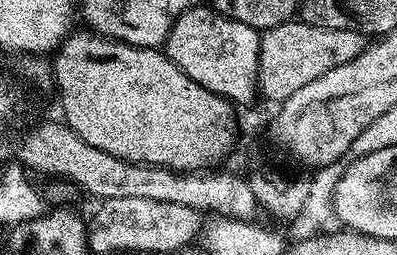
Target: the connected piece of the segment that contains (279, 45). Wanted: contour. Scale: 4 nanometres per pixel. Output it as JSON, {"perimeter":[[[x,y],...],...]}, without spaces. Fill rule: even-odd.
{"perimeter":[[[294,19],[285,21],[273,29],[261,33],[261,54],[259,55],[259,93],[262,98],[280,103],[287,100],[299,87],[307,87],[311,79],[327,75],[331,67],[343,67],[362,53],[367,44],[366,34],[356,29],[328,29],[315,27],[306,21]]]}

